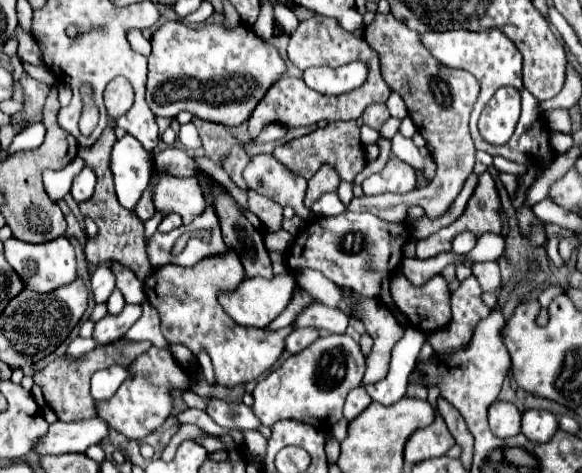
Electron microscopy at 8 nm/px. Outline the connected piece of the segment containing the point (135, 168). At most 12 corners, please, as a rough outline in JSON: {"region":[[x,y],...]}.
{"region":[[127,133],[111,157],[119,203],[133,209],[153,155]]}

